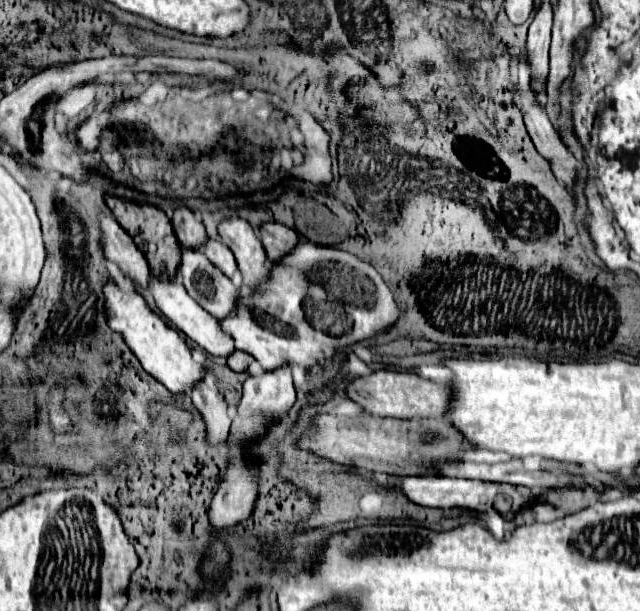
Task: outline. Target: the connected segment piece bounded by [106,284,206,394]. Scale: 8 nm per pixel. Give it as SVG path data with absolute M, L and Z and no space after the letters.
M108 284L106 312L110 326L116 328L116 332L122 332L126 344L138 356L144 370L152 374L158 382L162 382L172 394L182 394L190 390L198 380L206 378L204 366L192 358L192 348L186 344L186 340L174 328L170 328L158 314L154 314L142 296L128 296L116 284Z

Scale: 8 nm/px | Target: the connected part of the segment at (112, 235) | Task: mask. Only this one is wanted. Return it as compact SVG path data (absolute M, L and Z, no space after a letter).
M102 214L98 222L102 228L102 246L106 258L114 262L124 276L128 276L142 288L148 288L148 276L150 276L148 262L134 244L134 240L124 232L124 228L112 216Z

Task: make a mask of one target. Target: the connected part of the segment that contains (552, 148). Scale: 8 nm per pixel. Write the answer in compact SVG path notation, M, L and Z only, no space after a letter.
M529 81L528 85L524 86L517 84L515 90L514 101L518 102L518 106L524 112L526 128L536 150L548 160L554 176L560 182L564 182L568 190L572 190L578 178L580 162L572 156L572 152L564 146L554 126L548 122L546 109L540 102L532 82Z

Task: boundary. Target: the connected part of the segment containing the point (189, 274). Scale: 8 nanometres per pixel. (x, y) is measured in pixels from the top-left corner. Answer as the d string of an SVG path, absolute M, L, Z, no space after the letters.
M184 250L178 276L186 292L214 318L228 318L238 302L240 290L198 250Z

